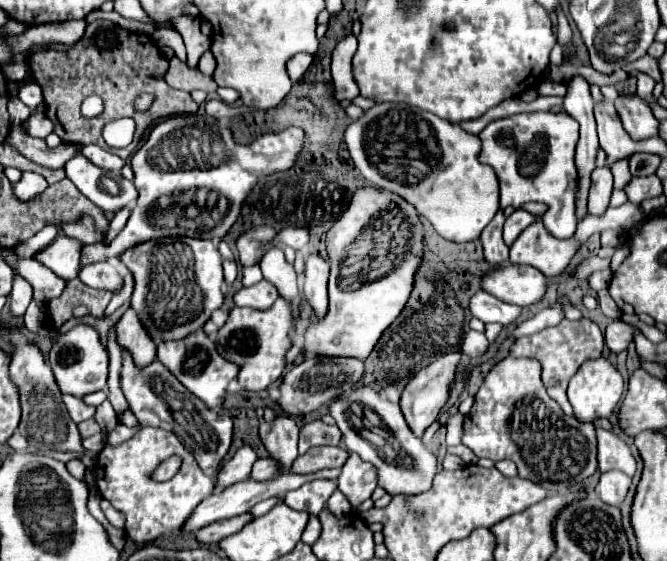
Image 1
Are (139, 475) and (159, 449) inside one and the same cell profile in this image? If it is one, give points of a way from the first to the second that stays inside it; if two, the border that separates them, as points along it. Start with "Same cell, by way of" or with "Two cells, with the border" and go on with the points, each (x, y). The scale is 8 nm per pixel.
Same cell, by way of (147, 462)

